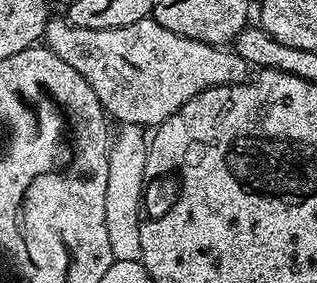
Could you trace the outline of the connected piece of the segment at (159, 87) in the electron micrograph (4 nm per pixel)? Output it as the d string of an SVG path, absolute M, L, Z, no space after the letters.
M67 18L50 19L49 25L45 27L45 35L43 37L44 43L55 53L59 58L63 58L63 62L67 62L67 66L75 66L75 70L79 70L79 74L83 74L83 78L91 86L91 90L95 90L95 94L99 98L102 108L114 121L118 120L118 125L124 126L126 124L135 124L138 126L156 126L167 118L171 118L171 114L175 114L187 102L191 102L191 98L195 98L203 90L214 88L215 86L227 86L228 84L242 84L243 81L250 79L251 66L243 58L239 58L239 54L230 50L225 46L218 46L216 44L204 44L198 40L191 38L183 38L179 34L175 34L171 30L167 30L167 26L159 26L159 22L152 18L146 18L135 22L131 26L119 26L111 30L87 30L83 26L75 26Z

